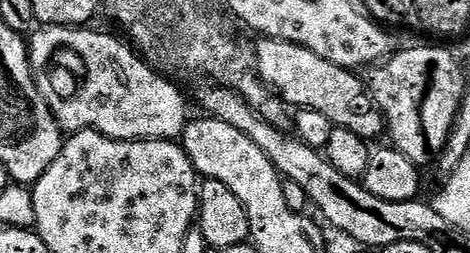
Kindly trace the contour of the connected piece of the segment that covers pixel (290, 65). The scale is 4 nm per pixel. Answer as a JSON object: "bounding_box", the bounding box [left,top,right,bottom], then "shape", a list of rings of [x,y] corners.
{"bounding_box":[256,38,386,142],"shape":[[[261,38],[256,42],[257,75],[286,105],[293,107],[294,104],[294,109],[297,110],[319,110],[319,114],[331,118],[336,127],[351,130],[351,134],[359,134],[359,138],[370,142],[376,141],[376,136],[386,135],[383,114],[370,96],[366,81],[362,77],[360,80],[356,71],[335,66],[335,62],[327,62],[319,58],[319,54],[291,42],[268,38]]]}

